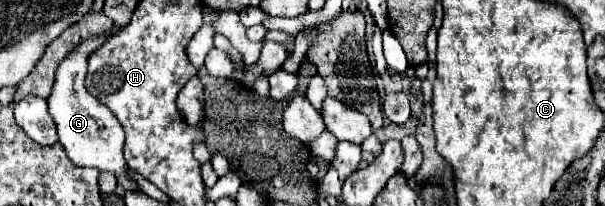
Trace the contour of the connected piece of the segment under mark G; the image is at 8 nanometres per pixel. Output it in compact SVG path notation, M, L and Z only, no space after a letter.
M113 25L113 29L109 29L109 33L99 33L95 37L89 37L87 41L79 43L79 47L75 47L59 63L57 73L55 73L55 83L53 83L51 95L47 99L47 105L49 105L49 113L55 121L59 141L65 147L67 157L75 165L95 167L95 169L101 169L101 171L113 171L121 179L119 185L123 185L125 189L137 189L137 185L125 177L127 163L123 159L123 141L125 141L123 127L119 125L115 115L99 99L95 99L91 93L87 93L87 89L85 89L87 57L95 49L99 49L109 37L113 37L117 31L119 31L119 27Z

